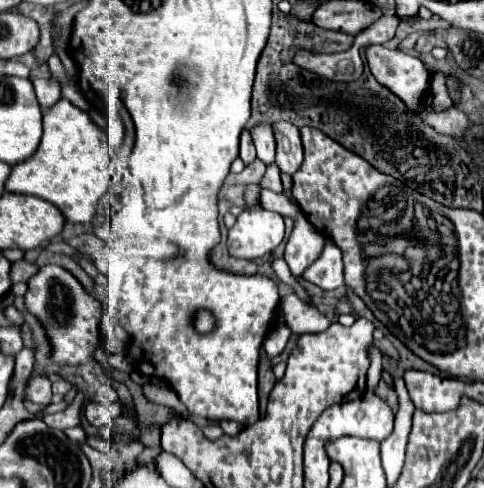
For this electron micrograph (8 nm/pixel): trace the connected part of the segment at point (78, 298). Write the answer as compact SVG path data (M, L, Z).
M47 264L39 268L35 276L27 282L29 290L25 294L25 304L31 314L35 314L53 344L51 360L55 364L85 364L93 356L93 348L99 342L99 324L103 308L101 304L89 296L83 286L61 266Z

